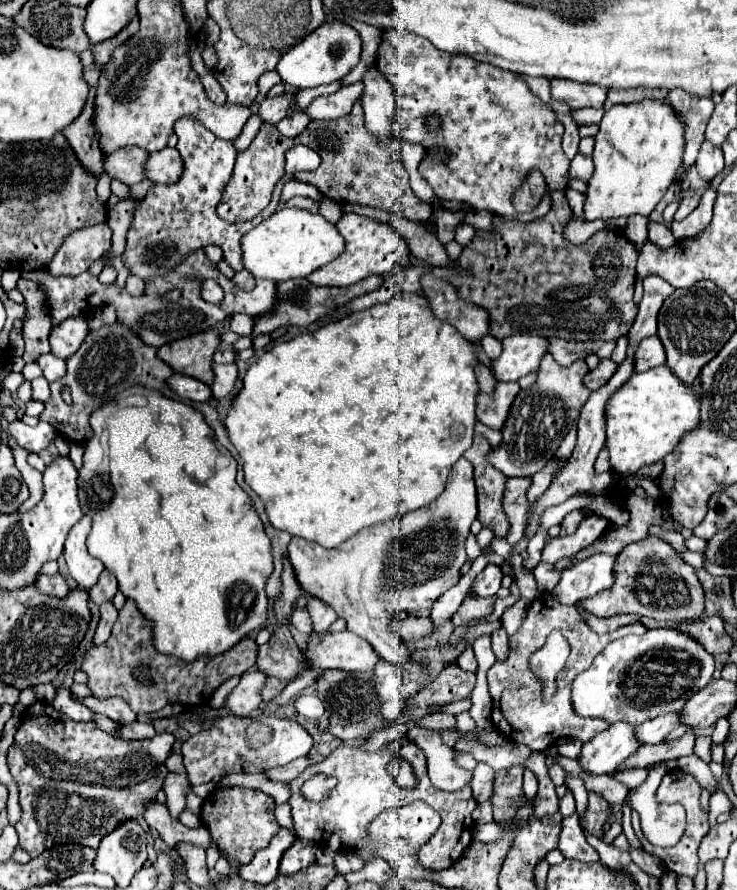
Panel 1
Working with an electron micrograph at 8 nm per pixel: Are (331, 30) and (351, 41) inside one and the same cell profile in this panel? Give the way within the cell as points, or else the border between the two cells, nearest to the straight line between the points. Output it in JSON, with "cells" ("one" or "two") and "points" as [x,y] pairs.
{"cells":"one","points":[[342,31]]}

